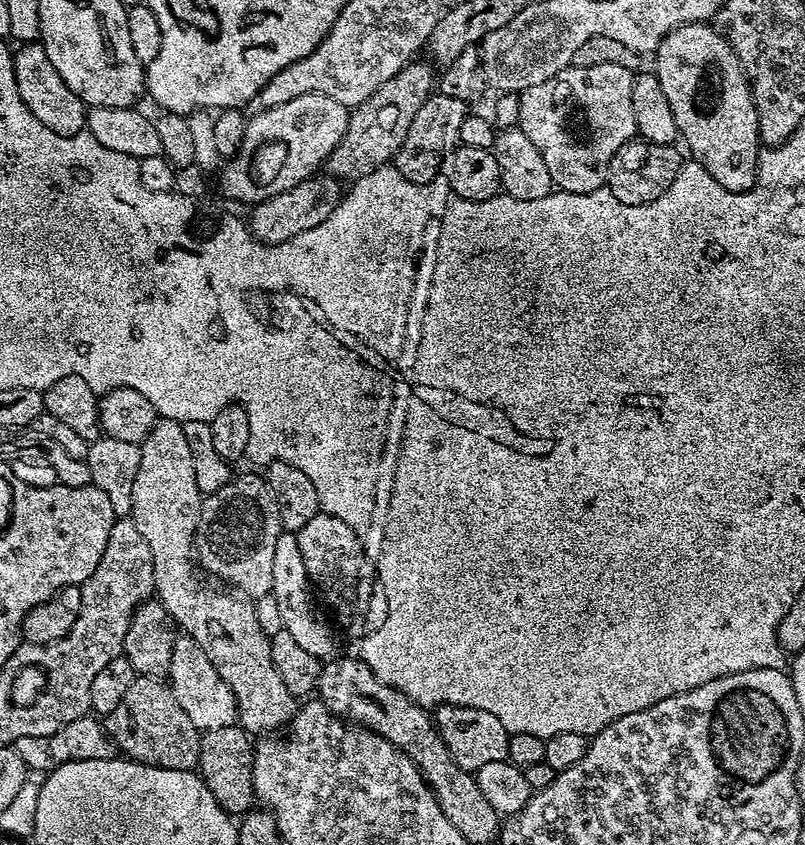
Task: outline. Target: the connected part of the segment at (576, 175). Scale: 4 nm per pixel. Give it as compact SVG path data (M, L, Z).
M565 66L561 72L554 74L554 78L546 78L546 82L539 86L530 86L525 92L519 93L518 126L526 134L526 138L534 142L538 154L542 154L546 170L550 170L550 178L559 191L586 194L590 190L605 187L610 158L618 154L627 140L636 136L632 101L633 75L633 69L622 66Z

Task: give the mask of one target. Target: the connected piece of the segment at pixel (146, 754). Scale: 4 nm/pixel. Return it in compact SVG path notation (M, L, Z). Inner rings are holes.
M137 676L134 682L130 682L130 690L126 690L122 702L118 702L117 708L110 710L110 714L103 717L102 723L116 744L117 753L136 761L137 764L149 764L155 768L183 772L191 772L199 765L202 732L190 722L189 715L182 710L182 707L178 706L177 699L163 679L155 676Z

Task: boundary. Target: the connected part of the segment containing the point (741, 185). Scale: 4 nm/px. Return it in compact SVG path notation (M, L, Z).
M708 22L683 24L670 34L666 34L666 38L662 38L662 42L656 47L654 59L656 77L658 82L662 82L662 90L670 102L674 122L678 122L680 136L692 151L691 159L701 164L706 174L710 174L710 178L714 178L714 182L718 182L718 186L726 190L745 192L754 187L762 151L758 114L754 106L752 88L748 84L748 76L738 62L738 54L734 54L723 32Z

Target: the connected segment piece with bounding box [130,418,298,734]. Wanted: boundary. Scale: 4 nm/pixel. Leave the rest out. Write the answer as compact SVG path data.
M157 419L150 434L146 434L139 446L140 461L138 475L134 478L130 518L134 526L138 526L138 534L142 534L146 546L150 546L150 558L154 566L154 589L158 593L158 599L171 614L173 625L206 652L209 661L214 664L214 669L222 676L222 681L233 691L239 727L249 734L275 733L292 719L298 707L298 700L290 694L290 690L286 690L286 685L282 683L282 677L278 675L274 666L272 642L262 630L262 626L258 626L255 603L227 587L217 586L198 571L194 545L202 493L198 490L198 482L194 482L194 457L190 455L190 442L186 442L184 426L178 420Z

